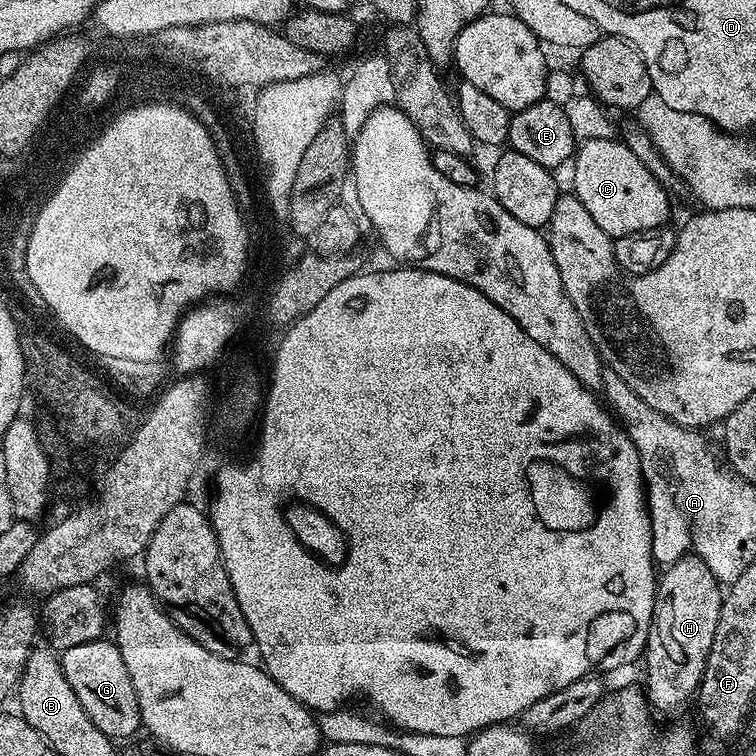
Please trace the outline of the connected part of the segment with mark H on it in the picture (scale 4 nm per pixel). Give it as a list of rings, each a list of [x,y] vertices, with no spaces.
[[[686,555],[678,558],[666,570],[659,573],[656,582],[656,601],[654,614],[648,631],[648,641],[644,647],[642,665],[644,676],[648,679],[646,695],[651,711],[657,717],[676,716],[684,708],[684,703],[697,695],[706,670],[706,658],[710,658],[710,645],[714,642],[714,630],[718,630],[718,614],[722,610],[724,592],[719,580],[710,574],[710,566],[702,558]]]

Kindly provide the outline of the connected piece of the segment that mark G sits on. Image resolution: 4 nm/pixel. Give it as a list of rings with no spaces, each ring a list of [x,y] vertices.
[[[101,638],[94,642],[82,642],[82,646],[70,646],[63,649],[59,661],[61,670],[66,674],[66,682],[70,682],[70,690],[74,690],[74,698],[82,702],[82,710],[86,710],[90,722],[94,722],[102,734],[121,742],[136,731],[141,731],[134,682],[130,682],[126,662],[122,662],[122,654],[115,642]]]

